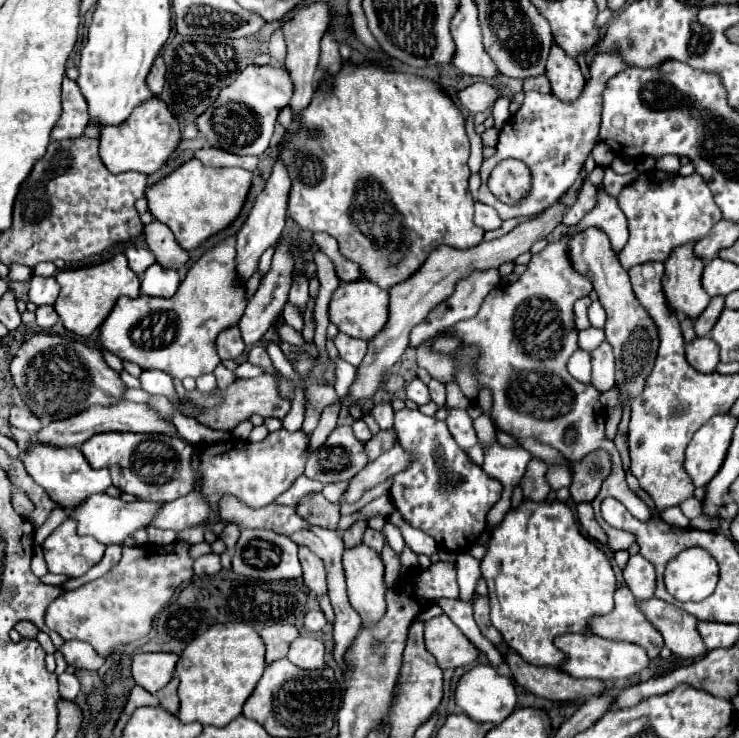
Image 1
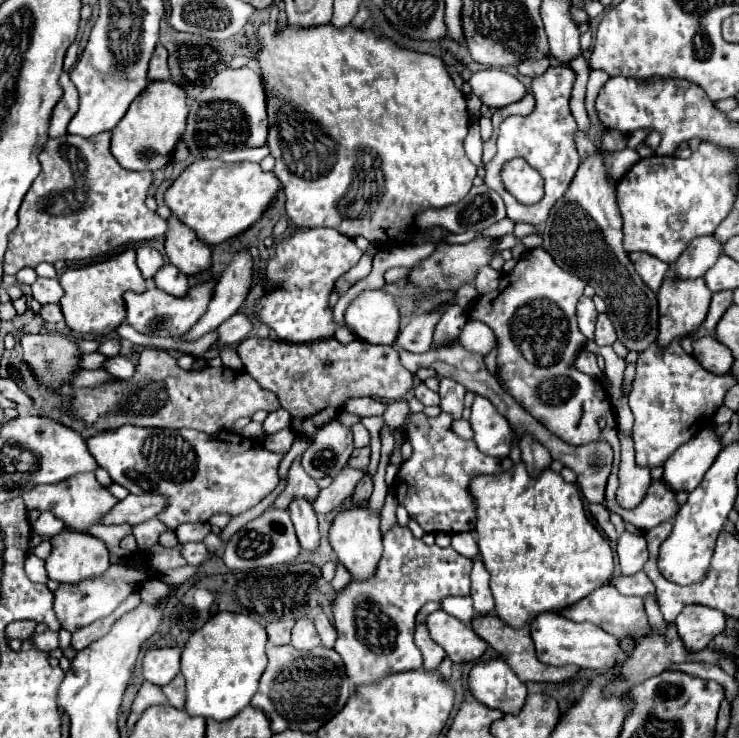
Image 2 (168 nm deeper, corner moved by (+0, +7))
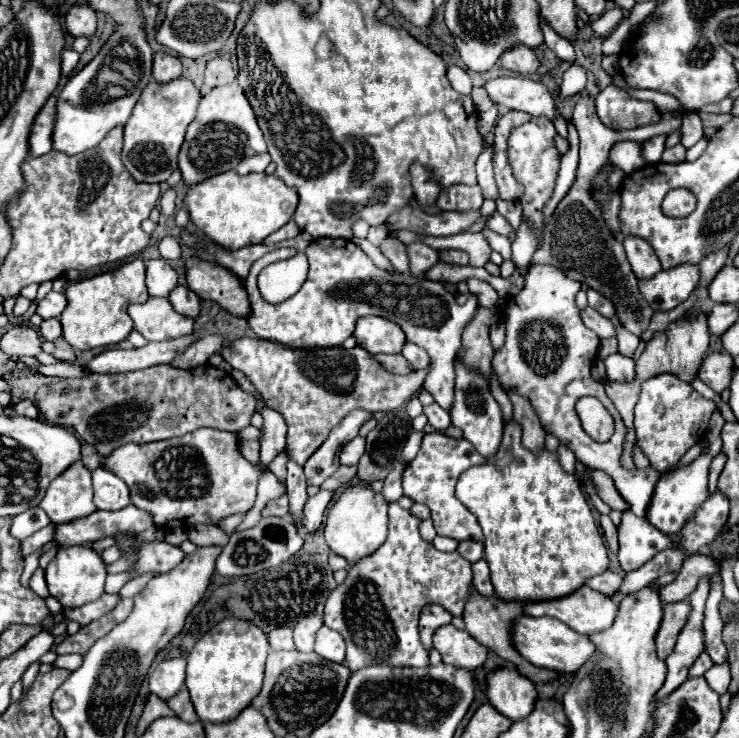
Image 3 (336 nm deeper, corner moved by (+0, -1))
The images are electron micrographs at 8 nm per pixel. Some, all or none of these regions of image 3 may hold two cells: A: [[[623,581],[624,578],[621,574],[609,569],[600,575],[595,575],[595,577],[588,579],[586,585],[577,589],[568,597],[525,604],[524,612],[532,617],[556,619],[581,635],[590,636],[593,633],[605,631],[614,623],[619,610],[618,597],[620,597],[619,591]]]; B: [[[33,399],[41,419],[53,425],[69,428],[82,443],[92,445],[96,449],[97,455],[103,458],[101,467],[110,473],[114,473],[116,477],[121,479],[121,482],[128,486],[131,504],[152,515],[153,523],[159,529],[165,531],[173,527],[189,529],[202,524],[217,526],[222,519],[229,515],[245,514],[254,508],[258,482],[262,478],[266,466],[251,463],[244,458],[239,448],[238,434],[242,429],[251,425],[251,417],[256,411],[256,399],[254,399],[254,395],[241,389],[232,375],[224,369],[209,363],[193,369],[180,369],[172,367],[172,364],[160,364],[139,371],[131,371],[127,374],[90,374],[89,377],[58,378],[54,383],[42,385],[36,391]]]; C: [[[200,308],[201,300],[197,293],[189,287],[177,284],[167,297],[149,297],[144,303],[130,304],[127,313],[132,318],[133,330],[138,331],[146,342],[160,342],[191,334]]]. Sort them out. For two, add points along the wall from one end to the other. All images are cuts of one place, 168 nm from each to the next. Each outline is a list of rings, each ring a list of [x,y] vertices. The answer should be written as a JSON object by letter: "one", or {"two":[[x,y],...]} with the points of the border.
{"A":{"two":[[586,585],[602,592],[617,599]]},"B":{"two":[[237,435],[231,431],[200,427],[181,436],[142,443],[128,442],[103,458]]},"C":{"two":[[167,297],[169,303],[178,312],[194,318]]}}

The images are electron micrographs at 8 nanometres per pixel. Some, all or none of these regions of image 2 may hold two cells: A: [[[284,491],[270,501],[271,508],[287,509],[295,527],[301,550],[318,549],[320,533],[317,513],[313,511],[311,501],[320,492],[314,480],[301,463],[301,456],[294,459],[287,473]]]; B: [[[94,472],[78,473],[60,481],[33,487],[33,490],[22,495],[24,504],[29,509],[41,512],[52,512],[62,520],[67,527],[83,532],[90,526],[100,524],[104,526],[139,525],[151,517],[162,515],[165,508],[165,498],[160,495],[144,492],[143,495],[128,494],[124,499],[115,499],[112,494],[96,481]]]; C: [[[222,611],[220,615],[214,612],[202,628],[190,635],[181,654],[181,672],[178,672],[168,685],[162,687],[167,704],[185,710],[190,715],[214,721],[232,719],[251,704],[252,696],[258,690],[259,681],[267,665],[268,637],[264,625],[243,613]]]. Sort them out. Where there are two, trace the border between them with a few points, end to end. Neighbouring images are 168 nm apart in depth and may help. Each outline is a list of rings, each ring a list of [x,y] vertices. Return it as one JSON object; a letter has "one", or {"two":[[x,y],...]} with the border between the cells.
{"A":{"two":[[310,502],[304,497],[297,496],[288,503],[287,508]]},"B":{"two":[[119,500],[107,511],[97,523]]},"C":{"two":[[181,671],[186,691],[185,709]]}}

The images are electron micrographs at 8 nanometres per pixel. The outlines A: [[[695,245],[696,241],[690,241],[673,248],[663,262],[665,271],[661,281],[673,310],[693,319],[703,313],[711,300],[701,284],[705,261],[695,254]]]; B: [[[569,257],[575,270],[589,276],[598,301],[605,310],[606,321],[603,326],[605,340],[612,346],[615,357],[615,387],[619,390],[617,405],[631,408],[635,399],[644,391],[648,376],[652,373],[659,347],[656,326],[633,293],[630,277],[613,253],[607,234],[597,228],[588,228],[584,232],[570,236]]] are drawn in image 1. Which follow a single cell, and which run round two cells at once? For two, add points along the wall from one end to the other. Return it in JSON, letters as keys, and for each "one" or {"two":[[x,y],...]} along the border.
{"A":"one","B":"one"}

